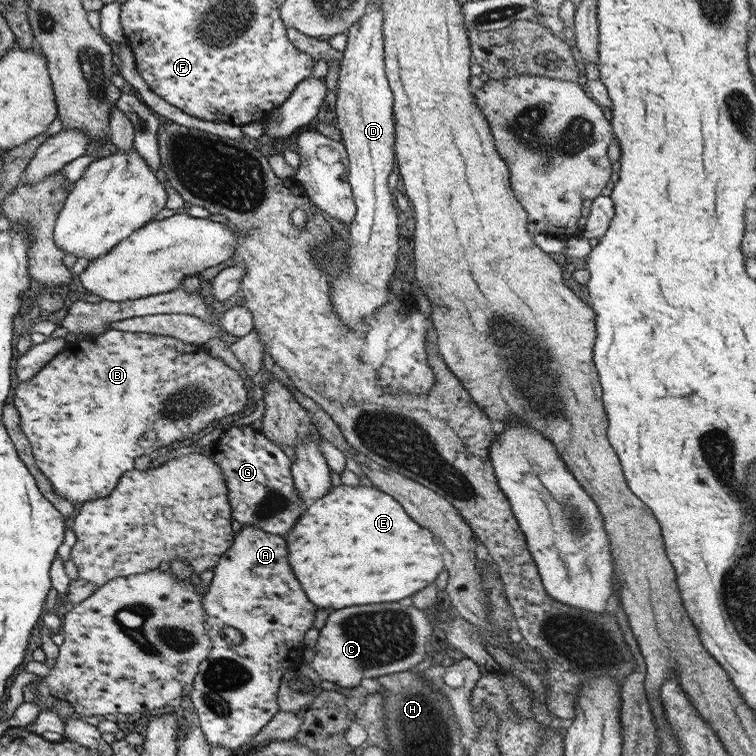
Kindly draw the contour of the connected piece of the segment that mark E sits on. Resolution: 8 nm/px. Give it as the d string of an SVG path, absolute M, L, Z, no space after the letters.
M341 484L316 499L299 517L285 537L288 564L316 610L334 611L348 606L398 602L436 582L444 568L440 544L432 532L418 526L394 498L380 489L364 484Z

